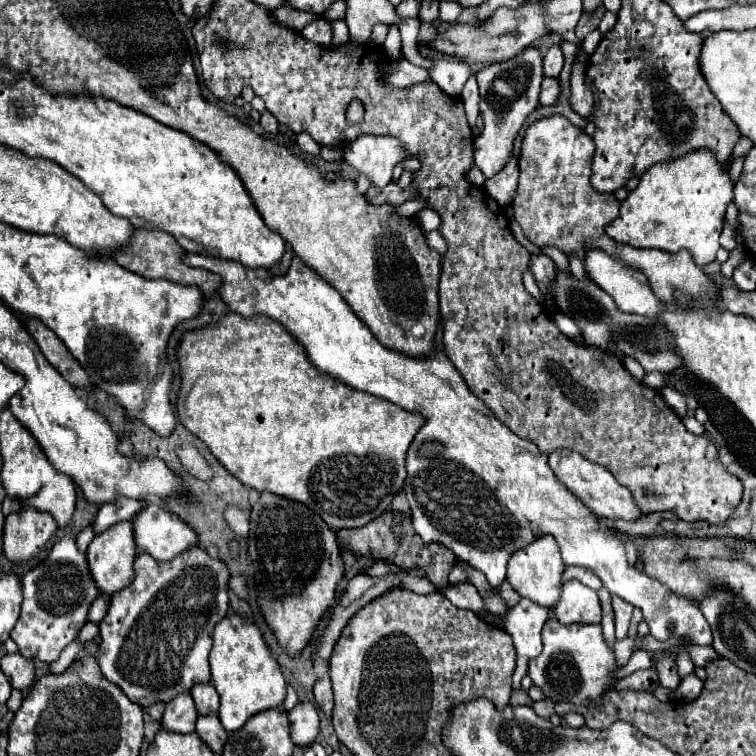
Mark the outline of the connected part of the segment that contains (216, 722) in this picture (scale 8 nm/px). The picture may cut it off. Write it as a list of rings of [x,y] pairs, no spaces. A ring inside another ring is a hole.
[[[216,714],[198,716],[196,732],[198,732],[198,736],[208,744],[208,748],[210,748],[212,752],[216,752],[216,754],[222,752],[224,740],[228,740],[228,734],[224,732],[224,726],[220,724],[220,718],[218,718]]]

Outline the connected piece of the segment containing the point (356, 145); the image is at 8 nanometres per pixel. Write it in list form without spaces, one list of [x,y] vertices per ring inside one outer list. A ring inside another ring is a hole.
[[[360,134],[344,150],[344,160],[352,164],[360,174],[370,176],[376,188],[390,184],[394,166],[406,158],[410,158],[406,148],[392,136]]]

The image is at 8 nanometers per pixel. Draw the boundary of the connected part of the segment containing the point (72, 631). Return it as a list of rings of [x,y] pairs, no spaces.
[[[76,536],[56,540],[48,556],[22,578],[22,588],[22,612],[10,638],[18,644],[22,656],[50,664],[58,660],[60,652],[78,636],[80,628],[88,622],[92,600],[100,594],[96,592],[96,582],[88,572],[86,554],[76,546]]]

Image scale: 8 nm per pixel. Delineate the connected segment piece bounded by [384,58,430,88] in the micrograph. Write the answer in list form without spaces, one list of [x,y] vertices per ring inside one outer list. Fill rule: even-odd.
[[[400,58],[396,62],[398,70],[384,78],[384,86],[396,86],[396,88],[408,88],[408,86],[414,86],[414,84],[420,84],[420,82],[428,82],[430,80],[430,74],[428,70],[424,68],[418,68],[418,66],[412,66],[406,58]]]

